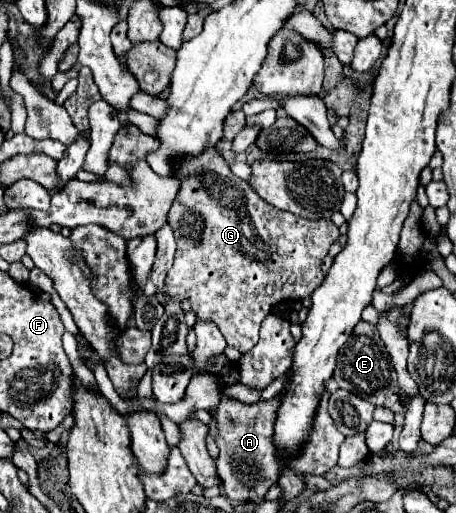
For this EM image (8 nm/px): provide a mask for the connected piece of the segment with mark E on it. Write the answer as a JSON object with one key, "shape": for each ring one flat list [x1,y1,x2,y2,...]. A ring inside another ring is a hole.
{"shape":[[359,322,351,334,351,338,341,346,339,358,337,358,337,368,335,368,335,382,339,388,353,390,359,394,363,400,371,402,373,406,387,406,395,414,401,412,405,414,409,398,399,390,397,378,395,378,395,368,391,366,391,358,387,354,387,348,383,346,383,340,379,338,379,332,375,324,369,322]]}

